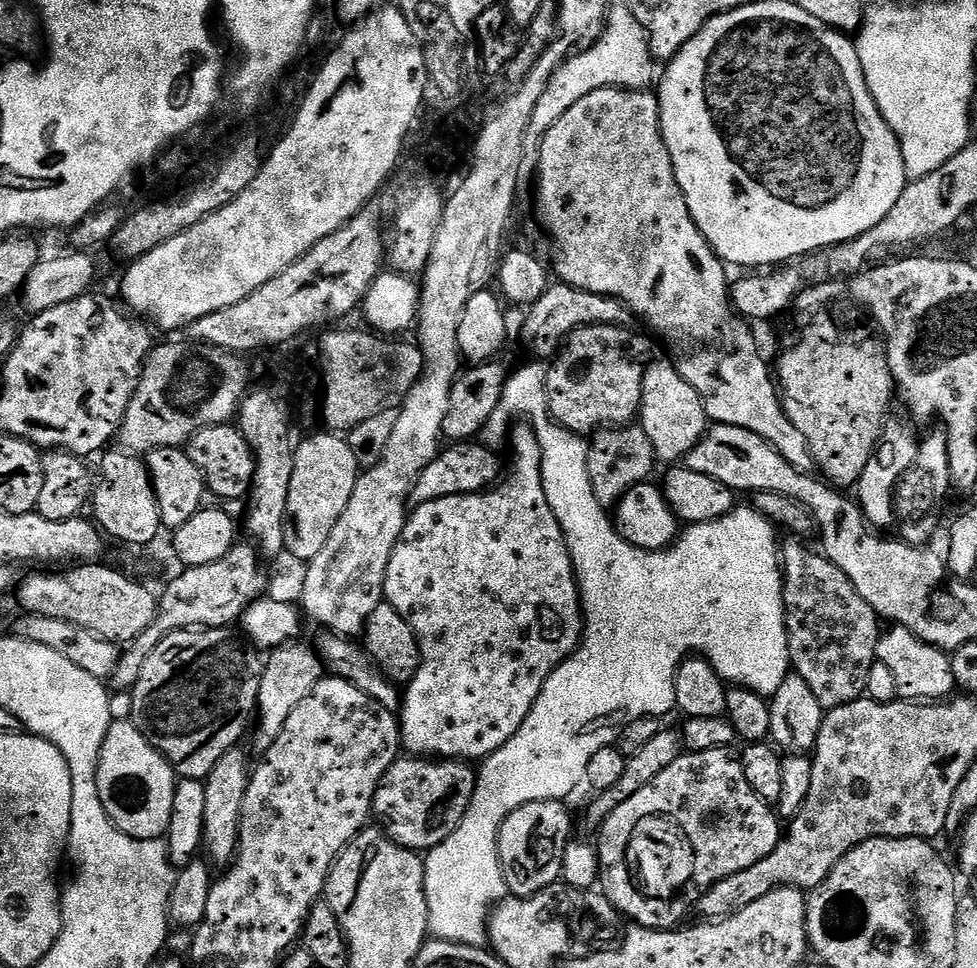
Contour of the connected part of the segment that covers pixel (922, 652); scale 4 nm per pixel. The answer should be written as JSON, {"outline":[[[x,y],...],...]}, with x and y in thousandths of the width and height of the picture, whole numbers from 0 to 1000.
{"outline":[[[913,647],[902,656],[897,681],[914,694],[920,722],[930,725],[965,725],[980,714],[971,675],[944,663],[940,655],[926,649]]]}

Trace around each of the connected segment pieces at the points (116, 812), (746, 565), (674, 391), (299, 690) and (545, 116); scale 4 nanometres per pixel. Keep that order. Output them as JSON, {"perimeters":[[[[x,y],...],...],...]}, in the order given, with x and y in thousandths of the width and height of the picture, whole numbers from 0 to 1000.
{"perimeters":[[[[134,746],[116,747],[108,758],[100,787],[100,820],[108,841],[128,860],[142,868],[171,865],[178,837],[178,816],[182,803],[172,785]]],[[[561,436],[557,442],[557,456],[555,456],[557,470],[557,505],[559,506],[559,519],[563,519],[563,527],[571,535],[571,543],[575,543],[575,552],[579,564],[583,568],[585,584],[590,590],[590,602],[594,604],[594,622],[598,629],[598,656],[593,669],[576,682],[559,700],[551,721],[547,725],[545,736],[538,738],[538,746],[522,762],[522,767],[515,769],[510,775],[506,775],[496,781],[489,793],[487,815],[483,821],[481,833],[473,845],[473,849],[452,870],[433,885],[434,890],[434,923],[438,933],[438,962],[445,970],[469,973],[486,979],[496,978],[499,970],[499,947],[504,945],[505,938],[521,925],[520,912],[516,909],[516,901],[512,898],[512,883],[510,882],[510,862],[514,849],[526,837],[538,833],[548,826],[576,826],[582,825],[581,821],[593,810],[599,809],[598,801],[600,791],[604,791],[604,783],[608,778],[617,773],[625,773],[629,770],[635,755],[645,746],[649,746],[658,740],[670,740],[680,742],[684,735],[692,731],[692,697],[696,691],[696,685],[705,681],[709,676],[715,676],[731,688],[733,695],[746,708],[767,711],[780,720],[788,721],[800,709],[800,705],[809,696],[809,683],[807,681],[807,644],[802,642],[802,592],[798,582],[798,566],[794,562],[795,546],[780,530],[769,523],[754,523],[749,528],[735,535],[731,539],[722,541],[705,541],[695,551],[692,561],[680,566],[676,570],[662,570],[653,564],[645,564],[645,560],[638,558],[631,550],[627,534],[608,514],[608,502],[604,502],[604,490],[602,489],[602,465],[603,456],[597,449],[588,447],[581,442],[574,442],[568,436]]],[[[680,372],[672,376],[664,375],[659,381],[659,406],[653,437],[661,444],[661,450],[669,461],[672,476],[680,481],[691,480],[704,472],[706,465],[714,461],[727,441],[721,414],[712,406],[710,399],[706,399],[704,388]]],[[[308,663],[293,665],[284,669],[273,679],[268,696],[268,705],[264,713],[264,748],[266,744],[266,760],[270,767],[277,767],[285,762],[289,750],[293,750],[293,742],[321,713],[321,709],[328,702],[333,701],[334,691],[322,668],[314,669]]],[[[627,3],[622,13],[622,25],[618,33],[607,45],[591,53],[577,63],[576,68],[566,76],[555,101],[551,101],[551,110],[547,110],[547,118],[542,118],[542,130],[538,130],[538,138],[534,147],[534,171],[530,171],[530,184],[533,191],[544,191],[553,177],[553,152],[555,143],[592,101],[600,101],[600,97],[608,97],[608,93],[617,91],[646,91],[659,93],[663,87],[672,82],[673,70],[665,52],[665,43],[657,23],[649,19],[642,3]]]]}

